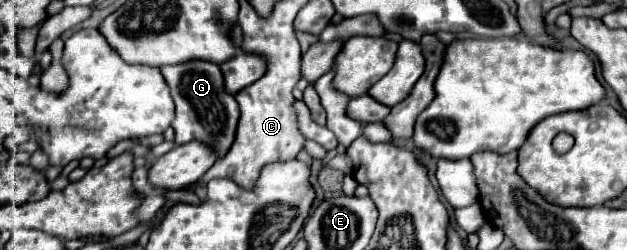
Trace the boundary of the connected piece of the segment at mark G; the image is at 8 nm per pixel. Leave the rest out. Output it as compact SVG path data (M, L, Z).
M184 62L178 66L162 66L160 70L166 84L170 86L170 94L176 104L176 118L172 122L176 144L186 144L192 140L204 142L214 150L216 160L220 160L234 142L234 118L238 118L238 102L232 94L226 94L222 86L220 66L212 62Z

